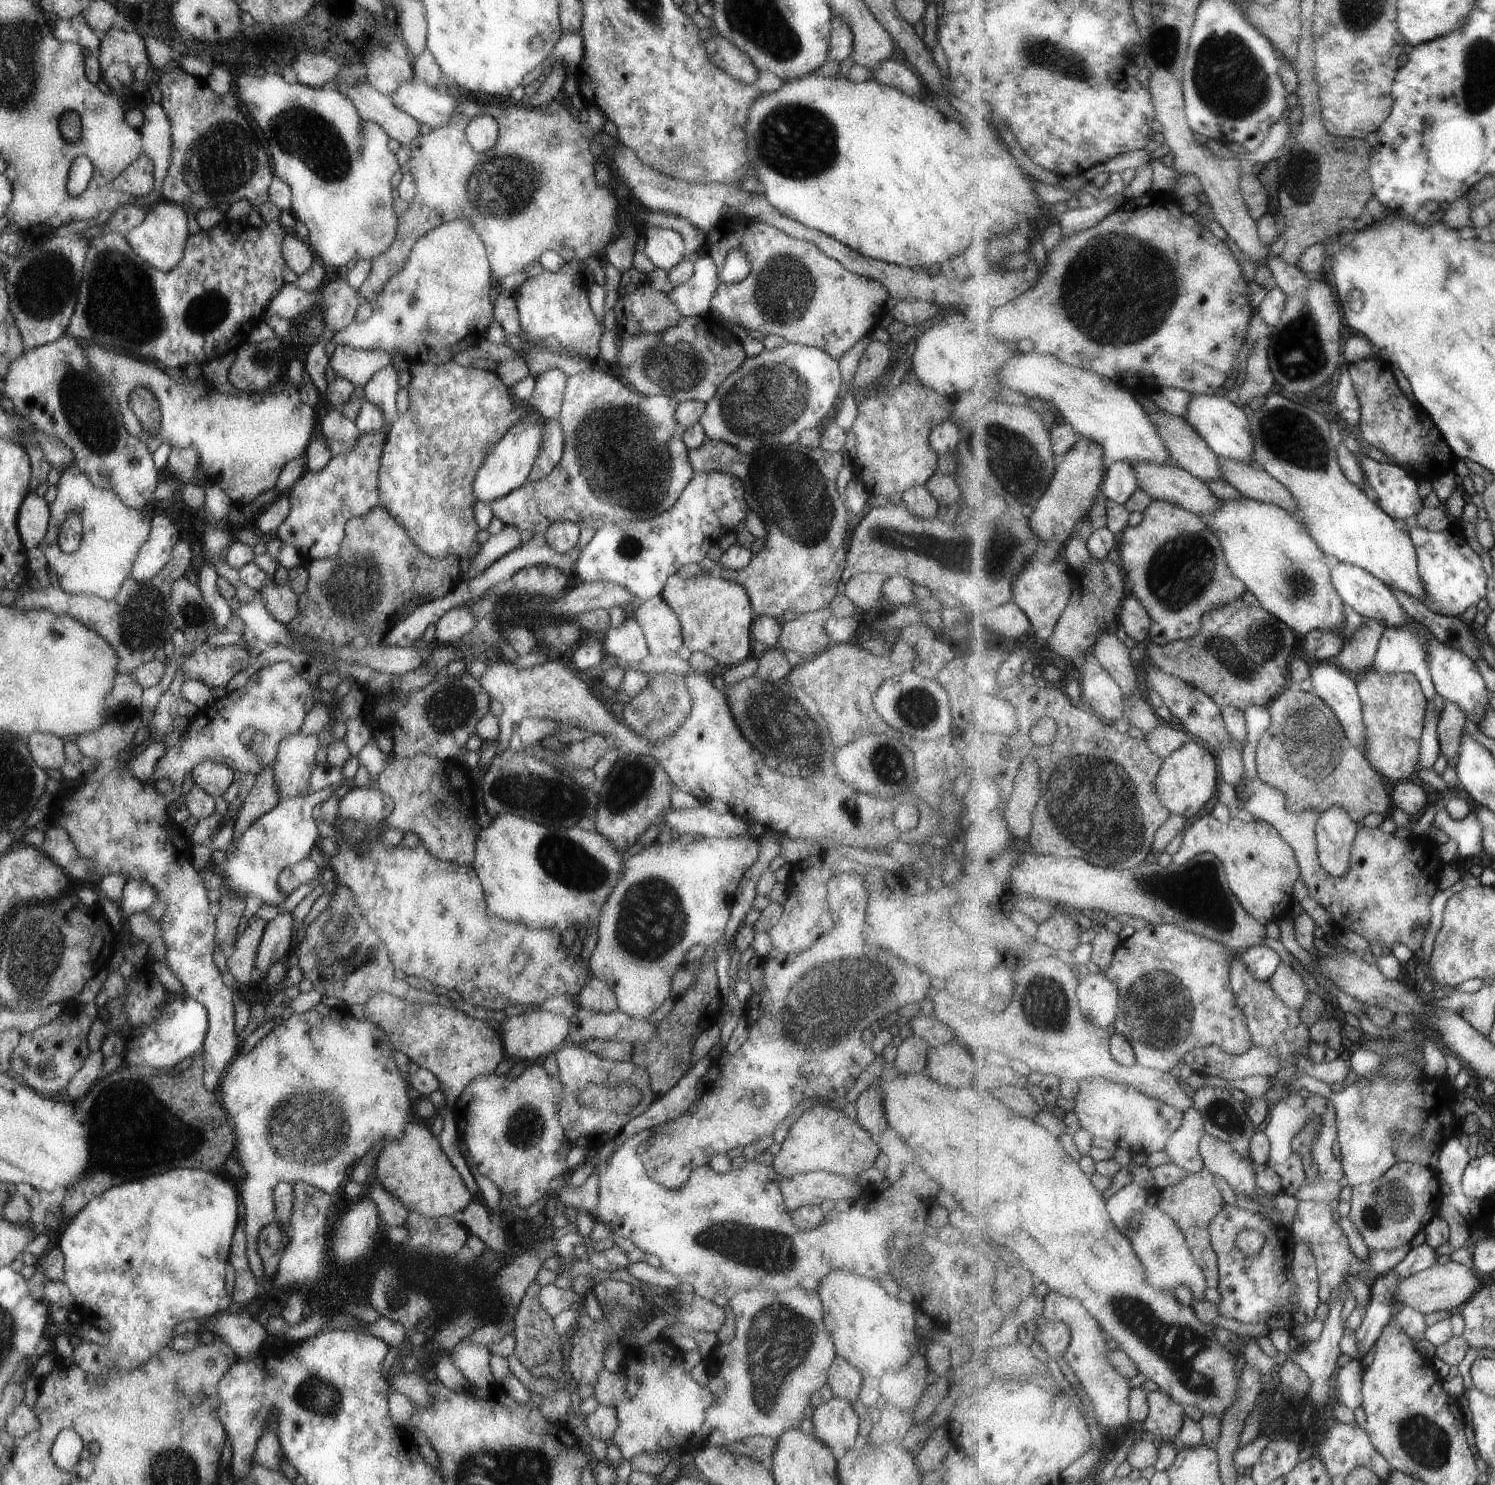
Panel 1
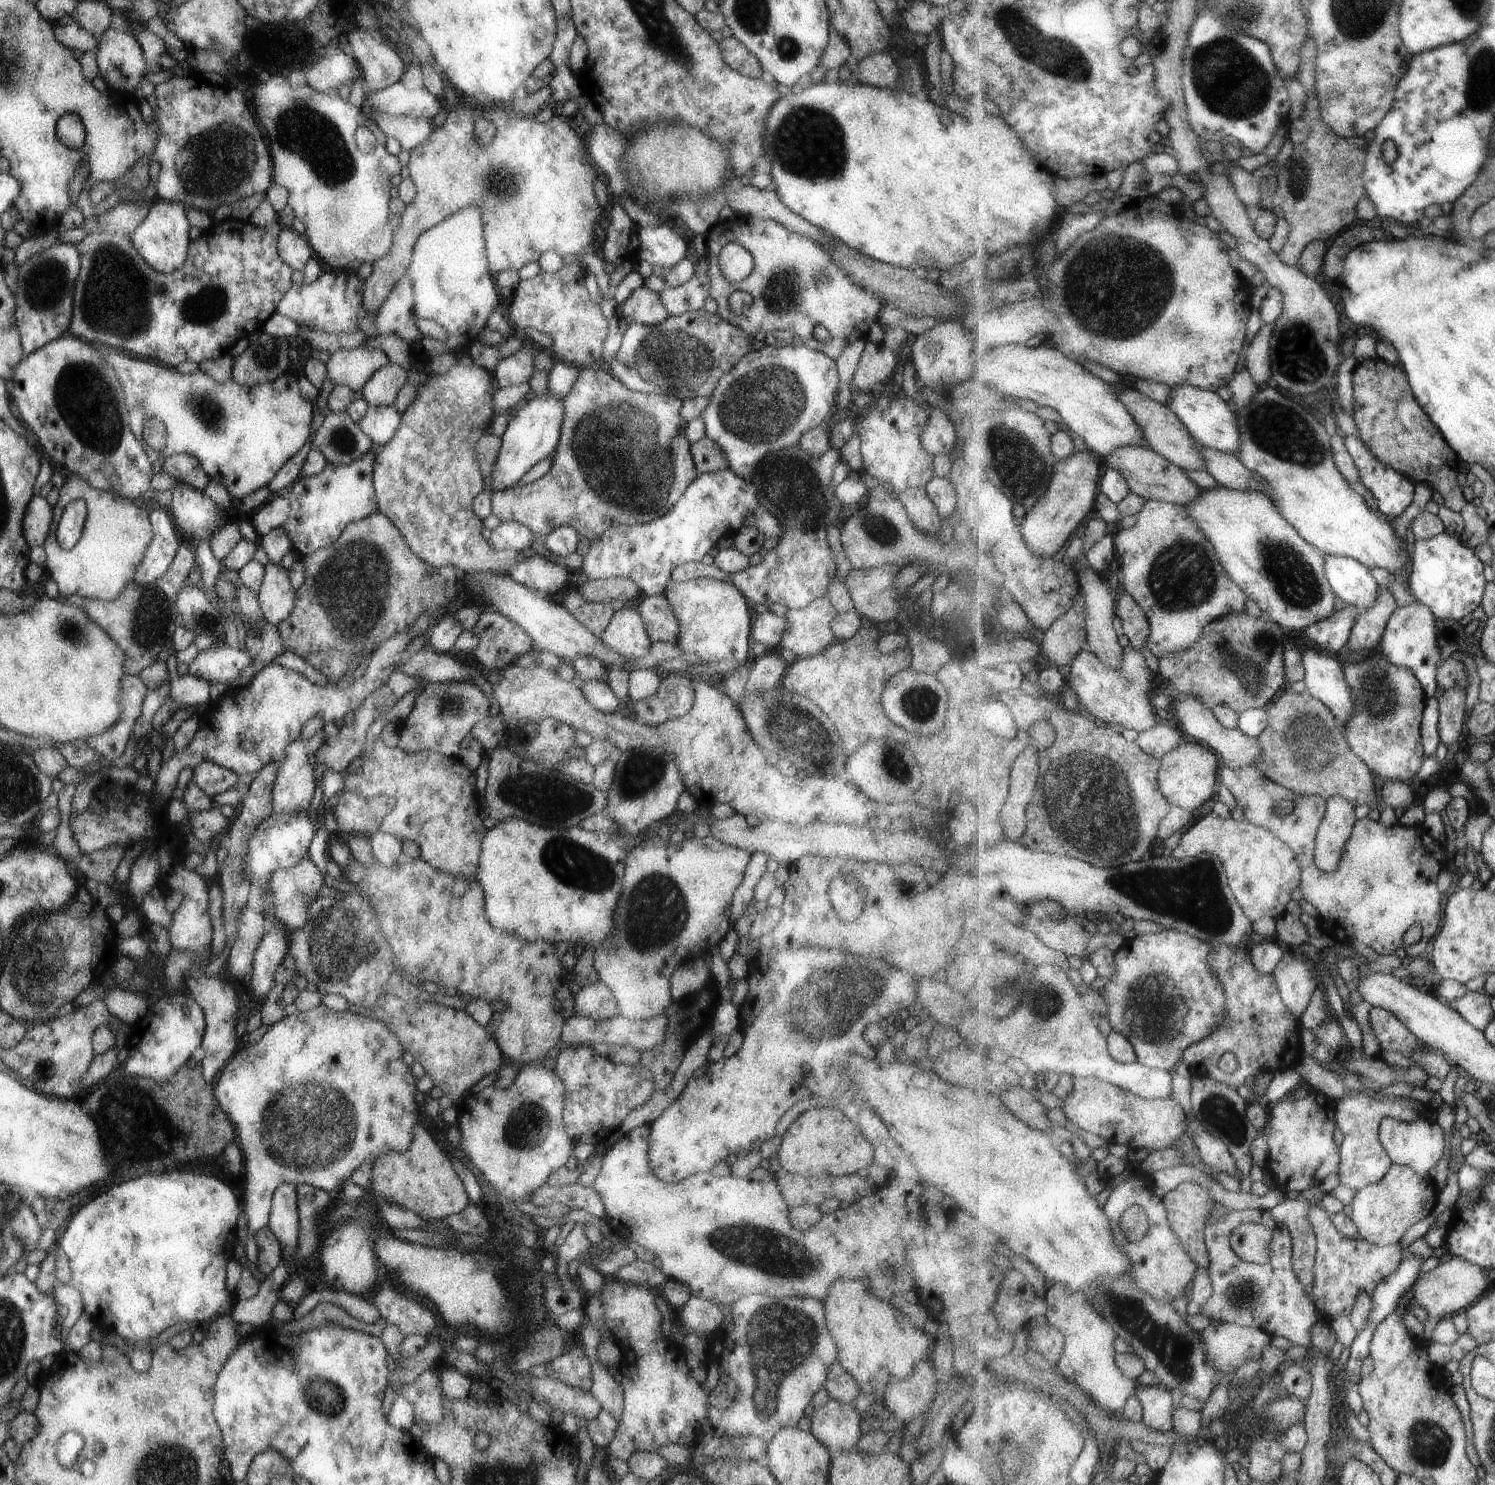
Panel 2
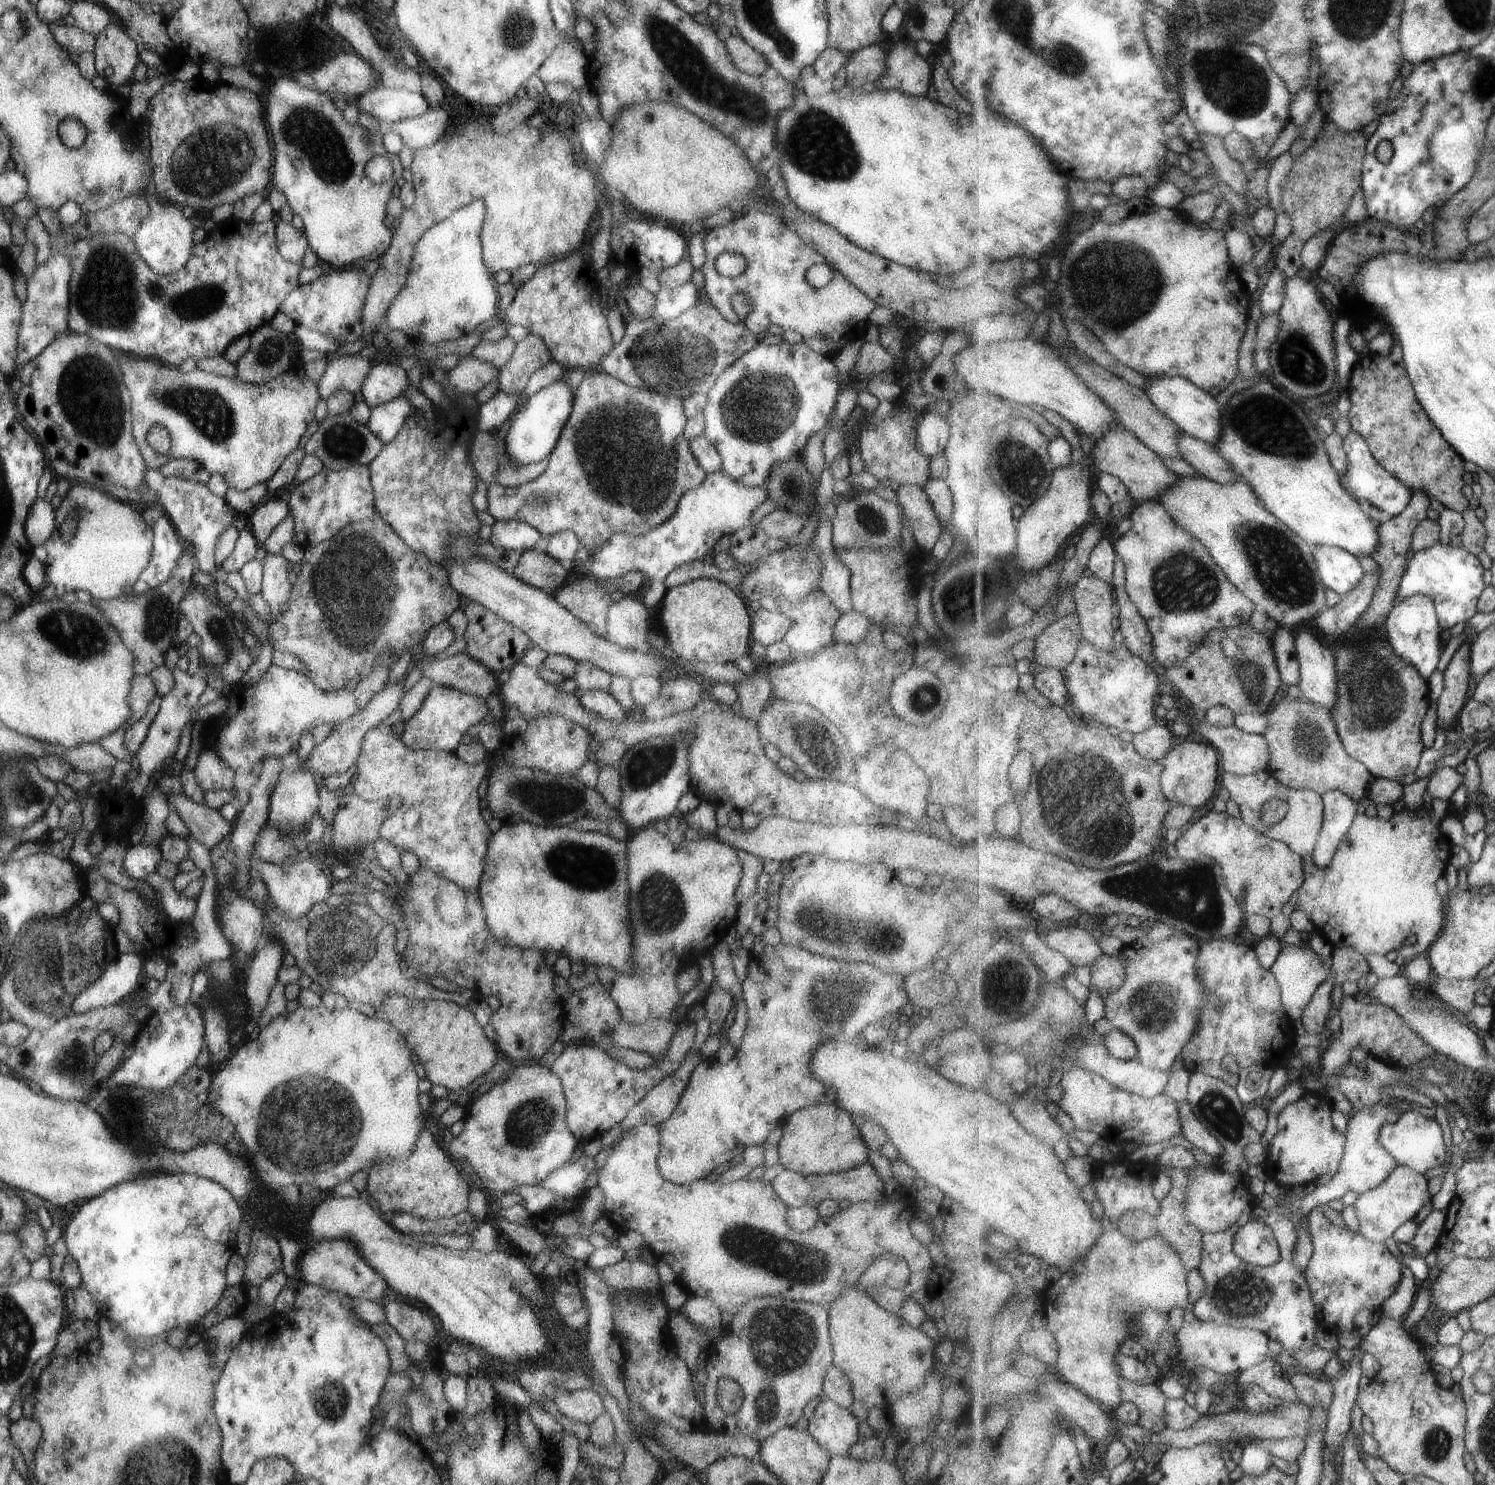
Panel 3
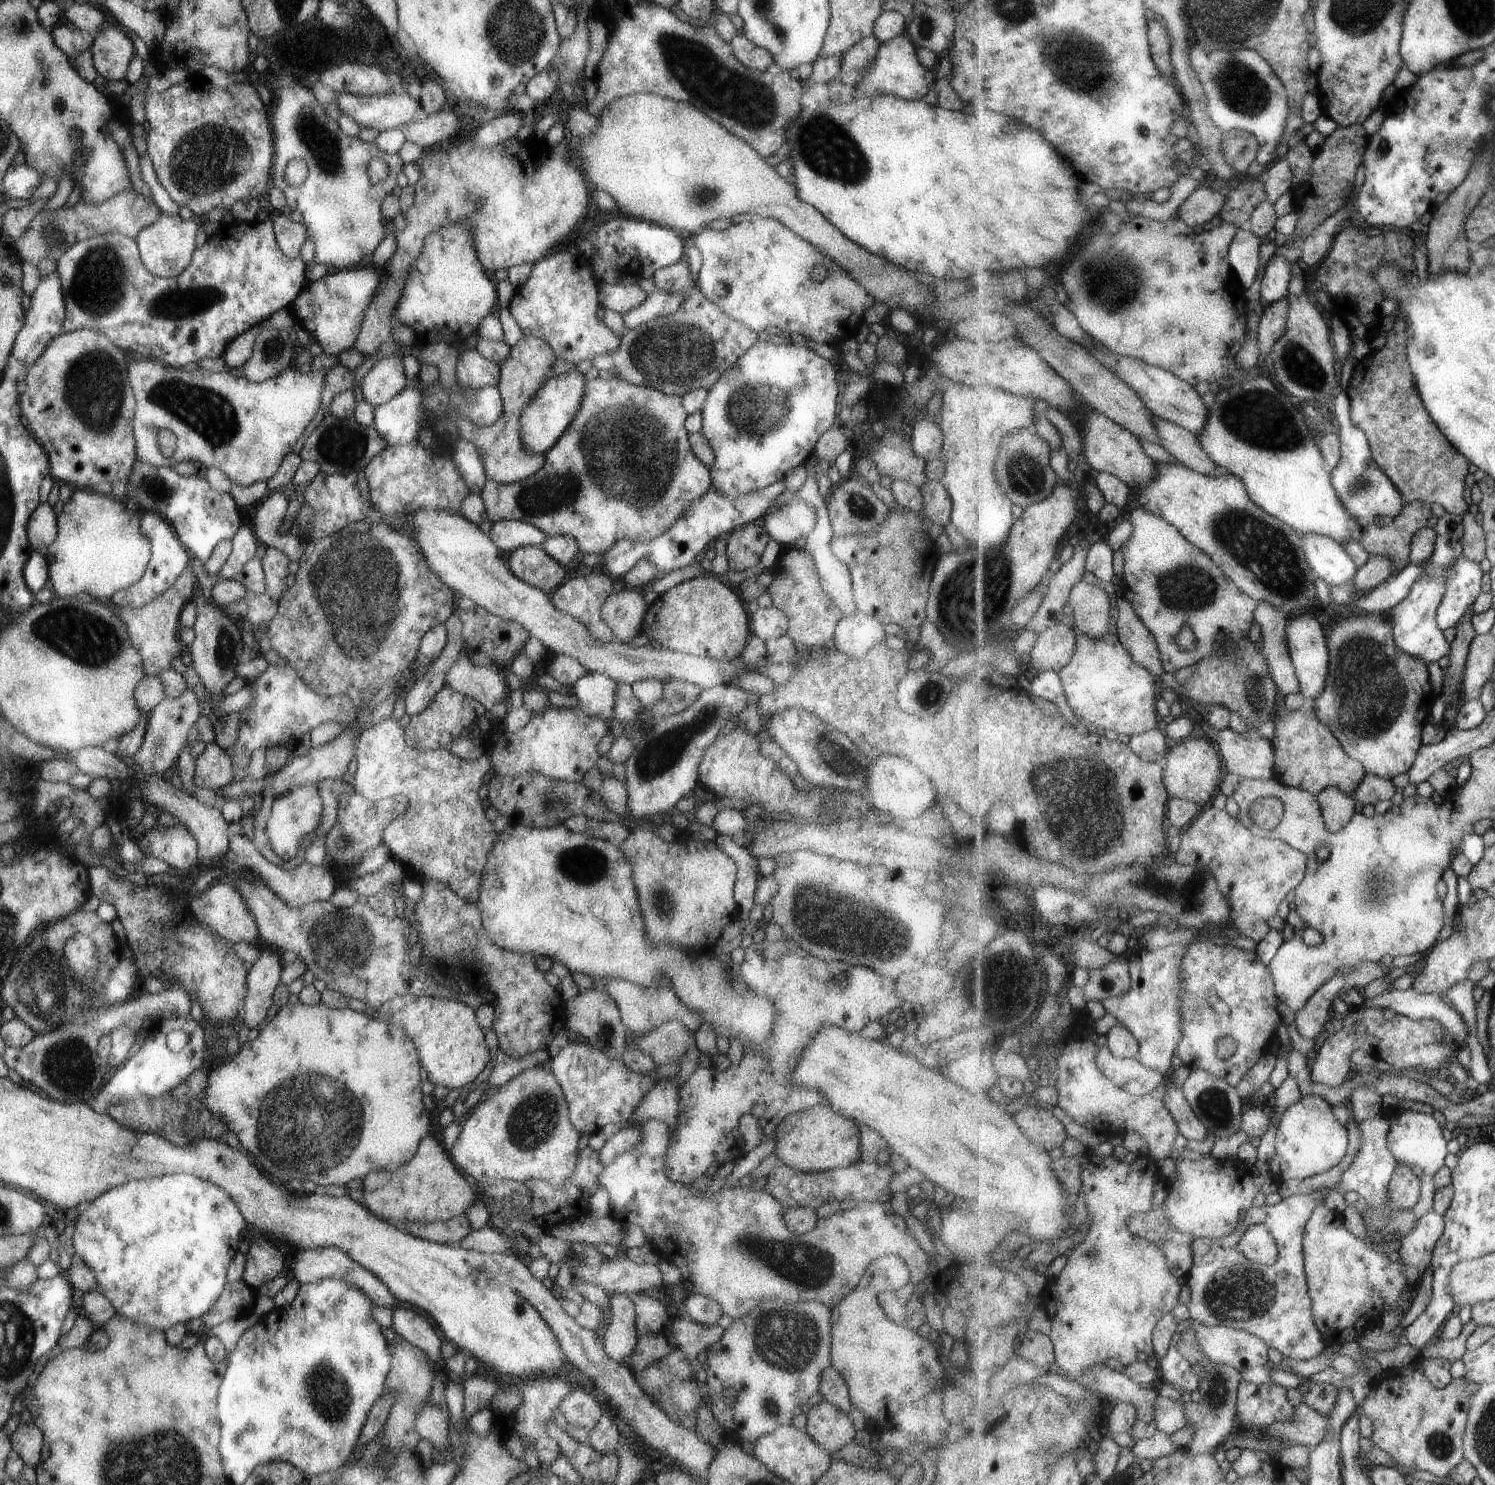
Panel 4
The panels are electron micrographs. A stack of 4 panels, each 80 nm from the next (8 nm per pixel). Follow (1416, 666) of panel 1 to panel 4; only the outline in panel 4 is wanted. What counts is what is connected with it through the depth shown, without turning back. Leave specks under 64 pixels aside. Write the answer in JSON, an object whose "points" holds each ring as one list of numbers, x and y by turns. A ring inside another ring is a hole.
{"points":[[1445,513,1436,522,1436,549,1428,560,1426,575,1421,575,1413,585,1411,592,1392,611,1394,612,1394,635,1396,643,1413,656,1421,657,1427,664,1437,662,1452,653,1451,643,1445,640,1443,629,1438,625,1438,608,1446,595,1446,586,1450,570,1464,549,1464,517]]}

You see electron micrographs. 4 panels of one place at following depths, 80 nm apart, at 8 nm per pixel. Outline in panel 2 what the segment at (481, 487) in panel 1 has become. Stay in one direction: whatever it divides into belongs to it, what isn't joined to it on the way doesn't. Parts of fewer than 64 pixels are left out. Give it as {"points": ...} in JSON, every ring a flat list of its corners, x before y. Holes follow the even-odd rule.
{"points":[[547,393,530,395,514,411,508,419,505,431,500,437,501,445,497,452,497,462,491,472,491,489,502,489,513,486,523,473,538,460,552,454,555,450,560,424,563,418,562,398]]}

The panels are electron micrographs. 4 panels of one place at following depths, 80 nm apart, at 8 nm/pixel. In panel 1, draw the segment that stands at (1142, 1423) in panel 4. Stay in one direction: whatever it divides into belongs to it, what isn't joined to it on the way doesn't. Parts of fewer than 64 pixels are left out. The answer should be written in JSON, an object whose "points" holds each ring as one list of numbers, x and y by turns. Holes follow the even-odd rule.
{"points":[[1161,1389,1149,1391,1147,1398,1150,1411,1144,1420,1146,1430,1161,1442,1176,1443,1184,1420,1187,1418,1183,1412,1184,1406]]}

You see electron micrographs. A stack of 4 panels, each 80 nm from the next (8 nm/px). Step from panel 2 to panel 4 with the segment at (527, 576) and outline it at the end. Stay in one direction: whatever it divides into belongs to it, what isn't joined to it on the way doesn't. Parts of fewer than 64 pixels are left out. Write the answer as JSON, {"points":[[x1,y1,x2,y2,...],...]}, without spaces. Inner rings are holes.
{"points":[[523,545,509,552,506,558,510,573,529,586,542,590,547,596,561,584,565,567,553,560,540,546]]}

